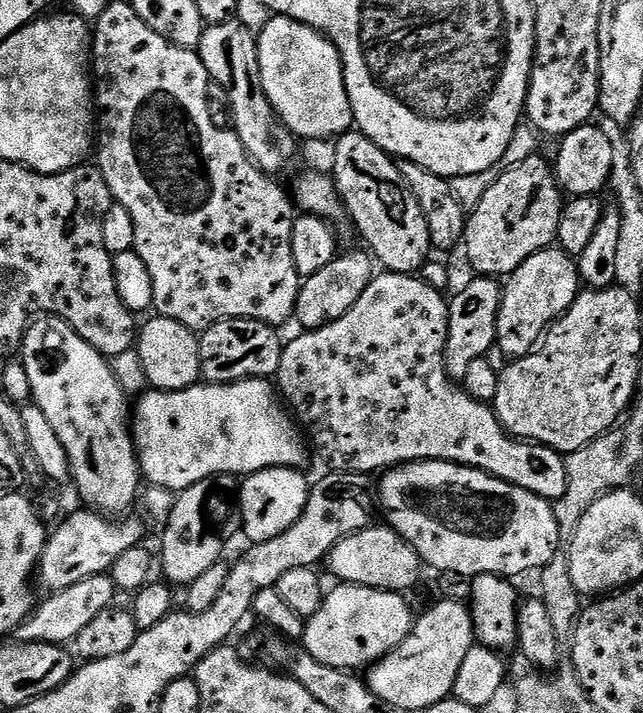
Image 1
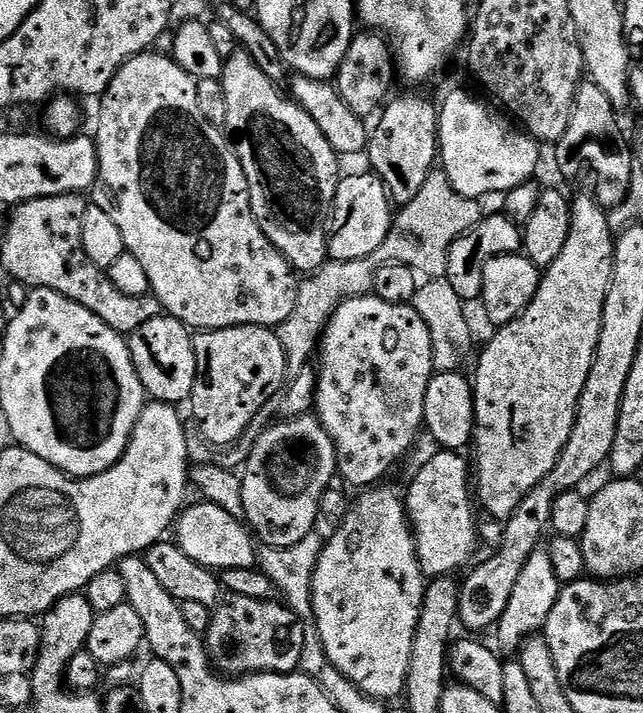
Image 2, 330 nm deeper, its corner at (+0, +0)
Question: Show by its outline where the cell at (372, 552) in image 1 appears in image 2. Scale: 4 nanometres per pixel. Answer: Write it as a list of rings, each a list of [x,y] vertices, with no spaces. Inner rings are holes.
[[[456,450],[437,453],[421,466],[420,473],[406,491],[408,523],[416,537],[416,556],[428,578],[451,577],[459,568],[467,569],[476,552],[476,516],[472,513],[474,496],[470,491],[469,461],[467,464]]]

